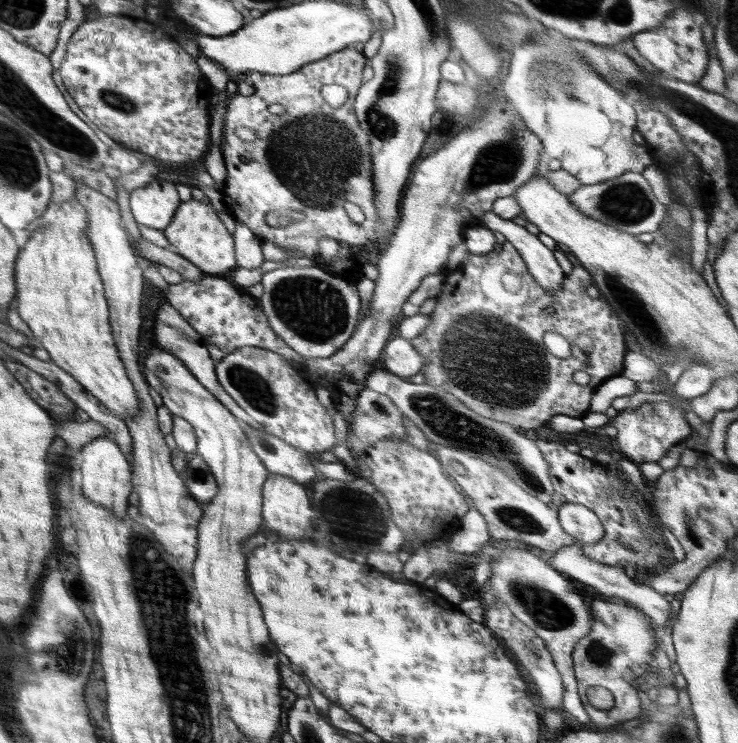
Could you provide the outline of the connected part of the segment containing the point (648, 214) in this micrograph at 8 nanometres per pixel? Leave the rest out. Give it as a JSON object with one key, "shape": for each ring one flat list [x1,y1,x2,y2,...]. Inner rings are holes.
{"shape":[[625,172,620,176,582,185,576,192,570,194,570,201,584,216,603,222,620,232,639,235,643,232,658,232,666,223,668,210,653,194,648,181,637,172]]}

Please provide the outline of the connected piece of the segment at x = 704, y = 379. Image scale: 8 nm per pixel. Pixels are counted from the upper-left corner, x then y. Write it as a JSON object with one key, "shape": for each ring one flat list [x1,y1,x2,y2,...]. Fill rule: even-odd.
{"shape":[[693,364,688,370,684,370,678,381,673,384,673,391,680,398,689,400,702,396,713,385,712,373,712,369,705,364]]}

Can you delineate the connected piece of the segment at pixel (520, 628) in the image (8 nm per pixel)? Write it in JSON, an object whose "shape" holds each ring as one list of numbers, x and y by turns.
{"shape":[[497,596,495,597,495,604,491,606,484,605,484,626,492,632,501,644,504,644,510,650,514,660,532,676,534,684,540,690,542,706,546,710,562,710,560,704,562,704,562,694,564,692,563,680,560,678,560,672,556,669,552,655,544,640,540,639,526,624,520,623,520,620,517,620,512,612,508,611,508,605,504,601,500,601]]}

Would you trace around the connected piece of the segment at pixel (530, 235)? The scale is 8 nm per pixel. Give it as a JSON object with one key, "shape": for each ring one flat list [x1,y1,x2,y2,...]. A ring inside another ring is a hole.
{"shape":[[492,211,484,213,481,224,490,230,501,232,507,238,524,260,528,273,540,286,548,291,560,290,565,273,556,261,553,250,548,249,537,234,511,220,500,218]]}

